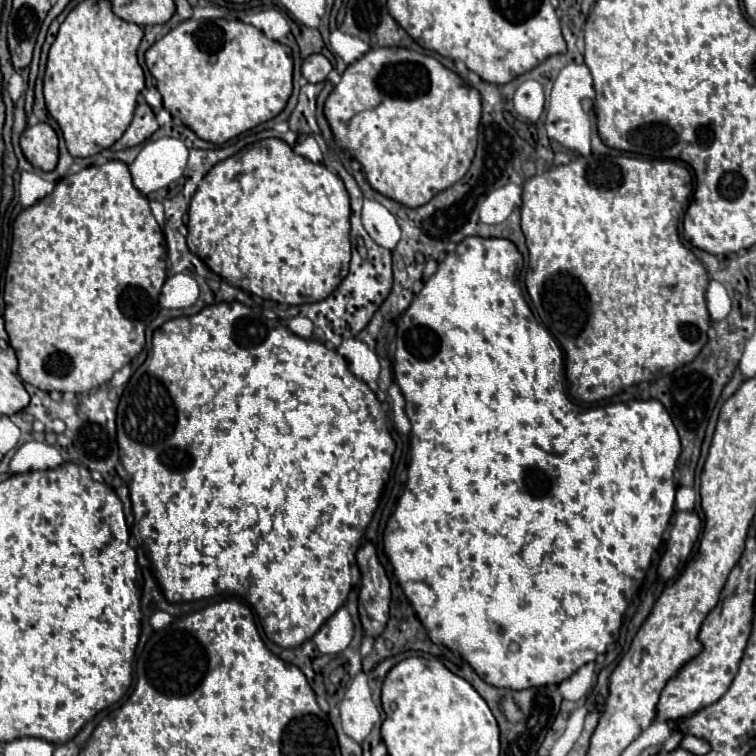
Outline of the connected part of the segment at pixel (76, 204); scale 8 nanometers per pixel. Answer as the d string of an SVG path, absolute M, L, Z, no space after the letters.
M119 160L105 162L101 166L83 168L77 174L69 174L55 184L55 190L45 196L41 202L25 208L13 226L13 246L11 246L11 262L7 268L7 284L5 284L5 330L9 334L9 344L19 358L19 376L23 382L37 386L45 392L89 392L109 382L117 370L129 364L145 346L145 320L157 316L157 298L161 294L161 286L165 282L165 236L155 216L151 214L149 200L133 186L129 166Z

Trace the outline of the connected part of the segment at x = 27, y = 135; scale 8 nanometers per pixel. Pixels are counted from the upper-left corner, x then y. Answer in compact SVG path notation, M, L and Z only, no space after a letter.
M39 122L37 126L29 126L21 134L21 150L35 168L45 172L55 170L59 160L59 140L49 124Z

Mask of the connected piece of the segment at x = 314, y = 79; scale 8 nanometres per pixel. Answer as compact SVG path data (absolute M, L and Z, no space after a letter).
M313 54L313 56L309 56L309 58L303 60L303 76L311 84L325 82L331 70L333 70L333 66L331 66L331 62L323 54Z

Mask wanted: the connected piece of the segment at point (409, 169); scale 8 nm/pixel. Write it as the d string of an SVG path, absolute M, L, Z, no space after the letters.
M371 48L363 58L349 64L349 68L341 76L341 82L335 86L335 90L329 94L329 98L325 102L325 116L329 120L329 126L333 130L333 136L335 136L337 144L361 162L361 166L365 170L365 178L369 180L371 188L377 190L379 194L391 198L391 200L401 202L403 206L409 206L409 208L417 208L417 206L427 204L435 194L453 186L457 180L461 180L467 174L467 170L473 162L473 156L475 156L475 148L477 148L477 132L479 132L479 122L481 122L481 110L483 110L483 106L481 106L479 90L465 84L455 72L445 68L433 56L419 54L419 52L413 52L413 50L407 50L407 48Z

